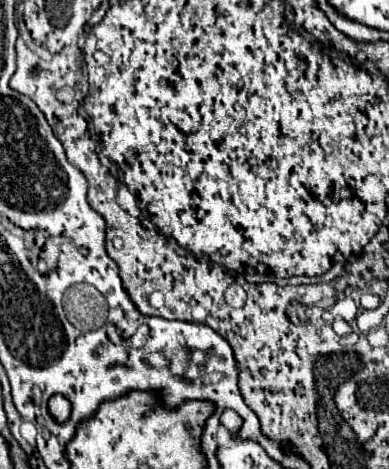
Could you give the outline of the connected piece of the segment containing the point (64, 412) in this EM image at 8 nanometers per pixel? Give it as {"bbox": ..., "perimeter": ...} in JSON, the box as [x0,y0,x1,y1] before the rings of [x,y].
{"bbox":[48,395,72,423],"perimeter":[[[54,395],[48,401],[48,411],[54,417],[54,421],[58,421],[58,423],[64,423],[64,421],[70,419],[70,409],[72,409],[70,401],[66,397],[62,397],[62,395]]]}

